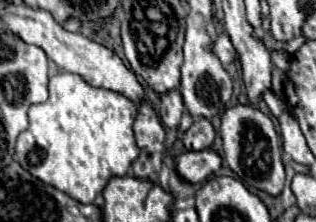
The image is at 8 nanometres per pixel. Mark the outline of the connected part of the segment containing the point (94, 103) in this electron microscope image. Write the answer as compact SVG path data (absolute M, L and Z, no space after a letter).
M58 73L50 79L50 97L46 103L32 105L28 111L30 127L18 137L16 157L18 163L38 177L40 181L56 187L58 191L70 195L80 203L92 203L104 189L110 177L122 177L132 167L134 159L140 155L140 149L134 141L134 121L138 107L124 95L108 89L98 89L88 85L82 77L74 73Z

